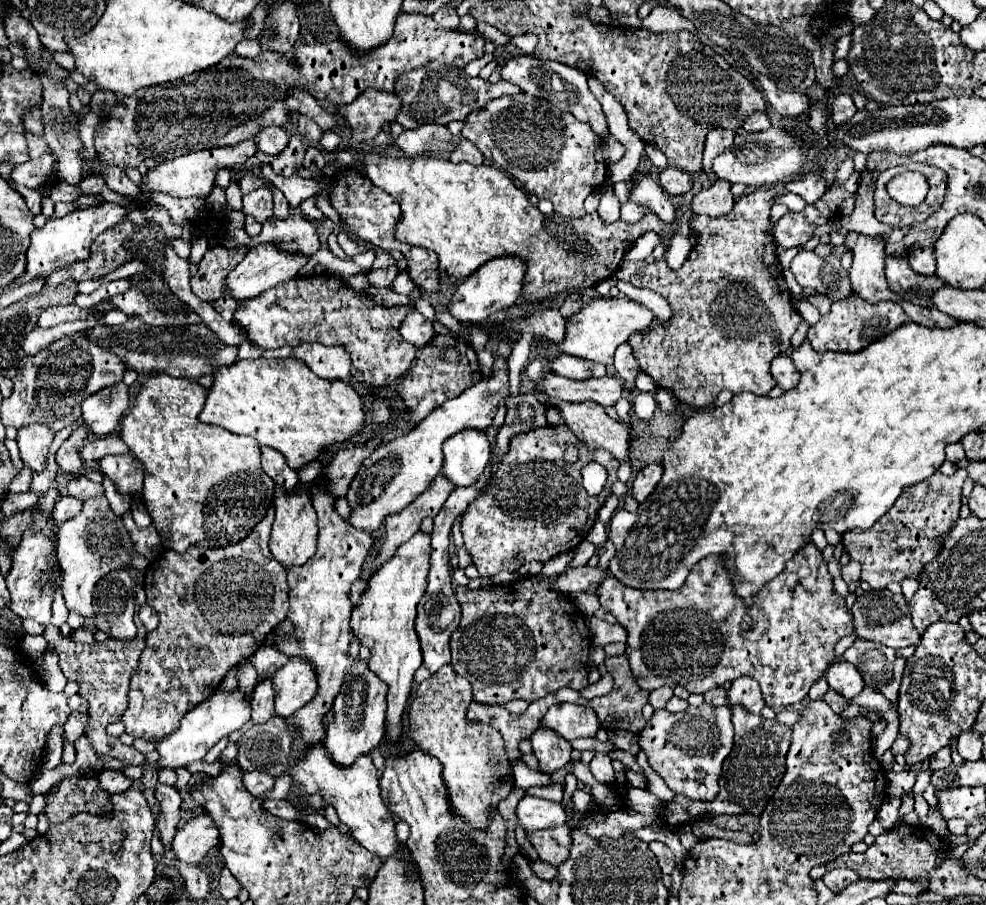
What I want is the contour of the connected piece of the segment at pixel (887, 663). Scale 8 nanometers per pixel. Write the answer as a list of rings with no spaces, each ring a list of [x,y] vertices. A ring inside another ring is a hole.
[[[856,638],[856,642],[844,652],[844,660],[858,668],[866,686],[880,690],[892,682],[896,650],[872,640]]]

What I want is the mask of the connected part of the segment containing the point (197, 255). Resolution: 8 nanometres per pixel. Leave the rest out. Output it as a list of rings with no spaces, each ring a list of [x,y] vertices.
[[[196,240],[194,244],[192,244],[192,254],[190,254],[190,258],[188,258],[188,262],[194,262],[194,264],[198,264],[200,260],[202,260],[202,256],[206,254],[206,240]]]

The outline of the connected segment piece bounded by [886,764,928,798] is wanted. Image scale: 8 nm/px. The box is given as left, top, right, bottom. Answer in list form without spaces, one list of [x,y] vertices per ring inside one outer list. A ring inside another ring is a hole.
[[[924,764],[920,770],[902,770],[902,772],[888,772],[886,778],[888,778],[888,794],[890,796],[896,796],[896,798],[902,798],[906,792],[912,790],[914,786],[914,780],[916,776],[926,770],[928,764]]]

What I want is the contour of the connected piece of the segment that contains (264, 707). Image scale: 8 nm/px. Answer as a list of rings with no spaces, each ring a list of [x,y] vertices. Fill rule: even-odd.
[[[272,678],[260,680],[254,686],[254,694],[252,694],[252,720],[256,724],[266,722],[272,714],[274,714],[274,686],[272,686]]]

